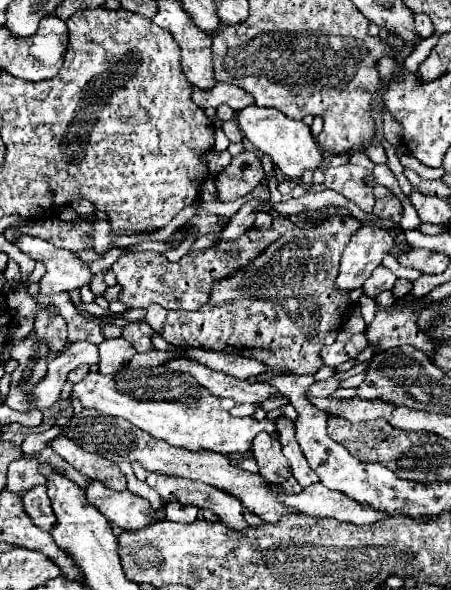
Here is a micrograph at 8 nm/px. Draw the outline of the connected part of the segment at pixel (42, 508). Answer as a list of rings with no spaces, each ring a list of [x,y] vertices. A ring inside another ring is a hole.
[[[35,486],[23,494],[23,508],[35,526],[43,530],[51,530],[55,524],[55,516],[51,510],[51,500],[47,496],[47,486]]]

